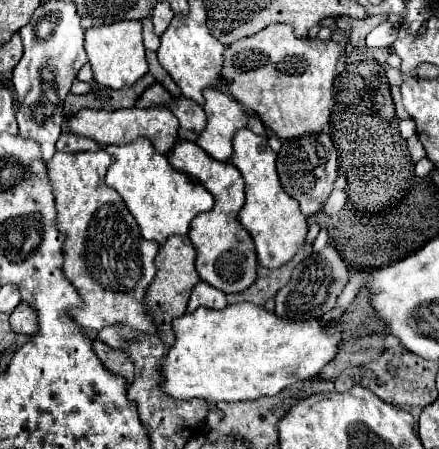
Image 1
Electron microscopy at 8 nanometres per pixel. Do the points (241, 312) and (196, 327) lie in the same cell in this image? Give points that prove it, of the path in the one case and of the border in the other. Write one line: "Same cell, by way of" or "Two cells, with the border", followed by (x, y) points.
Same cell, by way of (221, 333)

